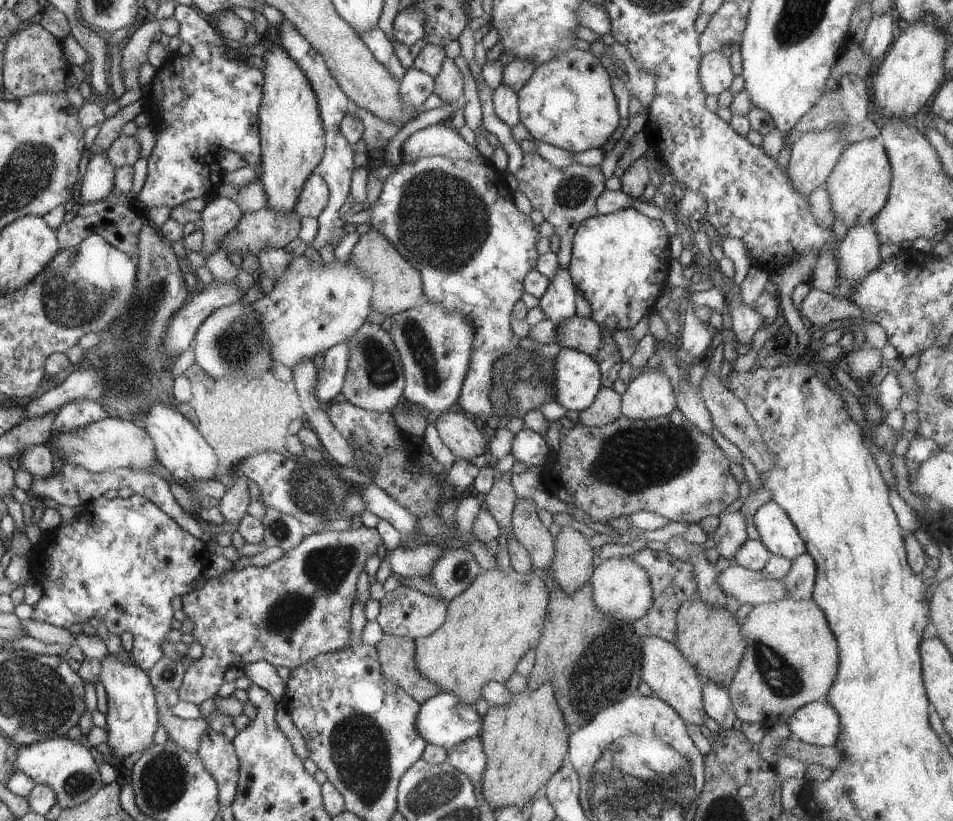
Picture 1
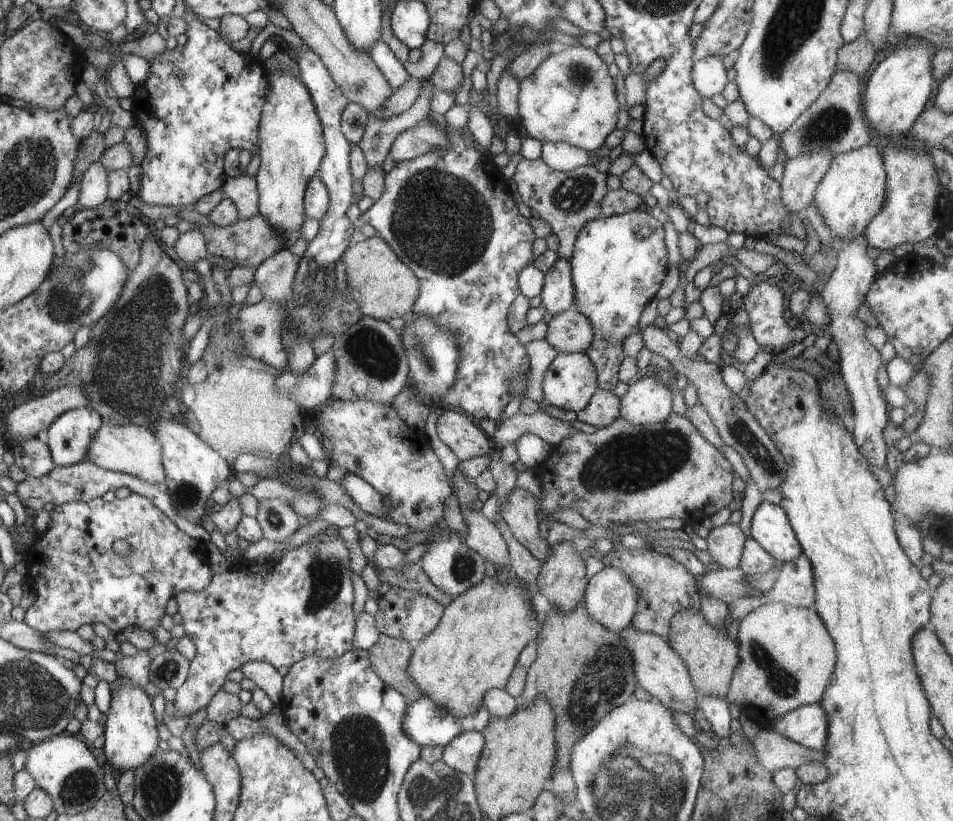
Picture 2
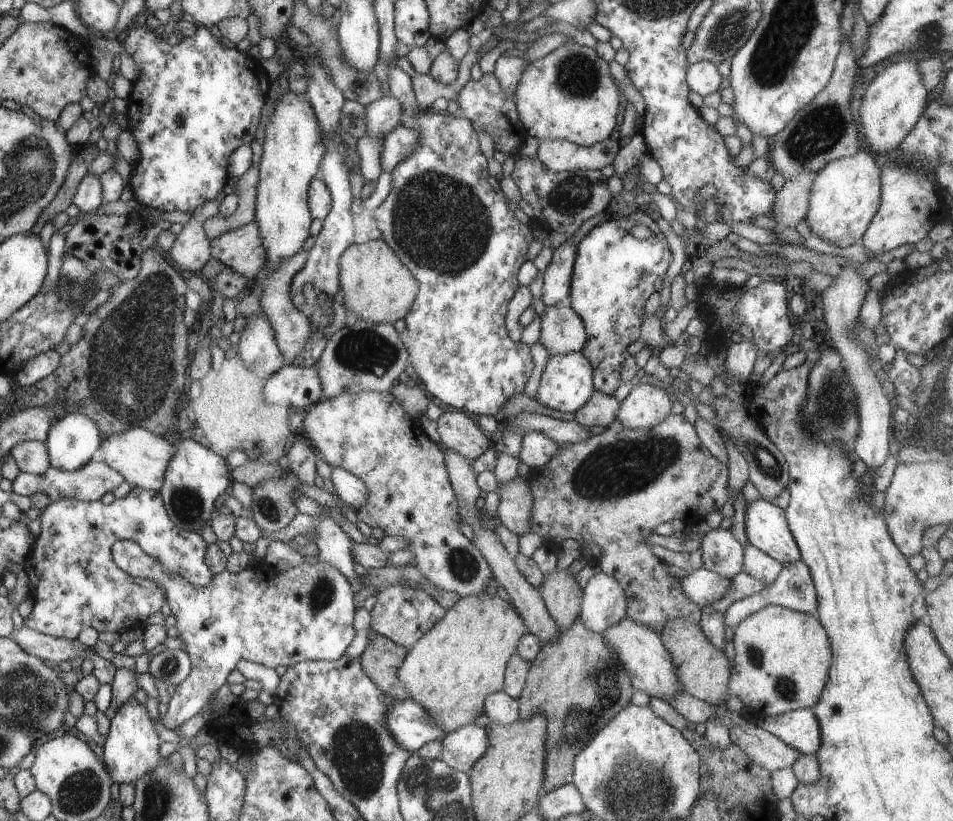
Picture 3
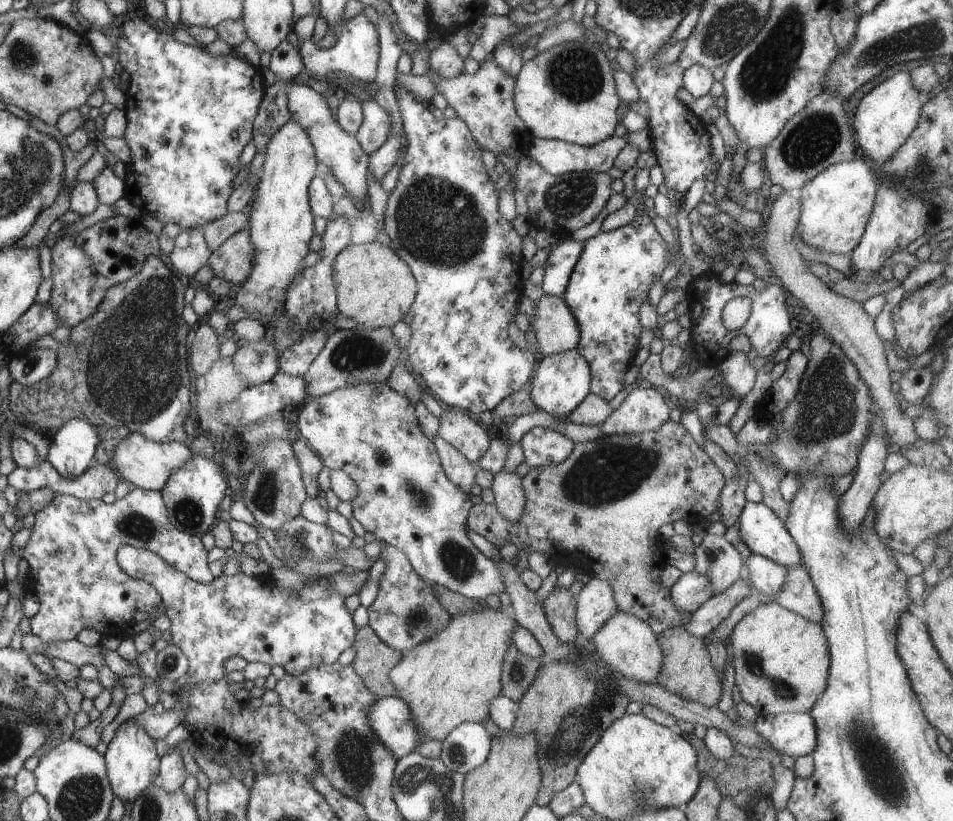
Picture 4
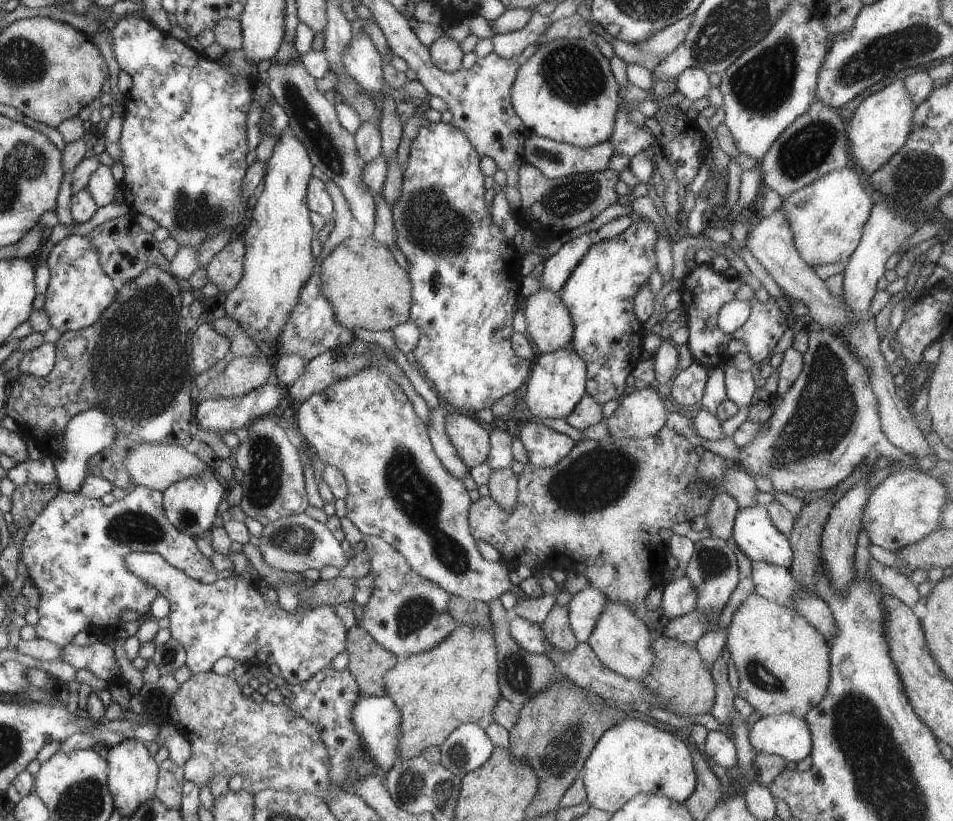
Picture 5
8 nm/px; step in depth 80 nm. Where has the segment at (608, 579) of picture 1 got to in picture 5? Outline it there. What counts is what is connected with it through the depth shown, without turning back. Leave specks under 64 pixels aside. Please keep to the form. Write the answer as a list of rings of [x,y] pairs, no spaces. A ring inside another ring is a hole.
[[[589,585],[570,600],[568,614],[577,642],[587,642],[590,638],[600,620],[600,614],[604,612],[606,600],[608,600],[606,594],[596,590],[596,586]]]

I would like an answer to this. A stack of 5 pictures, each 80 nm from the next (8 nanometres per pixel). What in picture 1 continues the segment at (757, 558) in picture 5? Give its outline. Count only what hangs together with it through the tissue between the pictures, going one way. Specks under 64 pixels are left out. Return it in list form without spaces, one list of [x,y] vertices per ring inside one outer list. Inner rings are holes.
[[[770,501],[760,506],[753,520],[760,534],[759,540],[771,555],[793,560],[807,553],[806,544],[800,538],[796,526],[778,504]]]

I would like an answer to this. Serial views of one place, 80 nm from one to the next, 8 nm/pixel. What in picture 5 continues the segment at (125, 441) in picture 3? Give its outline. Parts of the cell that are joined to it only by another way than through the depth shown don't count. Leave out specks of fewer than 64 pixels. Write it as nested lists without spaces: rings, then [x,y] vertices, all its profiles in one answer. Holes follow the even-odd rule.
[[[138,442],[124,456],[124,468],[126,468],[132,480],[134,480],[135,485],[163,493],[174,482],[179,482],[182,478],[188,478],[188,476],[198,476],[208,466],[196,454],[188,452],[184,447]]]

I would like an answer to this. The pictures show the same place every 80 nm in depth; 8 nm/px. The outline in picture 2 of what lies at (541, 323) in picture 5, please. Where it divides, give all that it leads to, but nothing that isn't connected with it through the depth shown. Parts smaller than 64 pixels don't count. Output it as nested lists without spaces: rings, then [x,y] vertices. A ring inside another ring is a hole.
[[[575,306],[553,316],[547,326],[545,340],[548,340],[548,344],[554,346],[558,353],[586,353],[594,340],[592,322]]]

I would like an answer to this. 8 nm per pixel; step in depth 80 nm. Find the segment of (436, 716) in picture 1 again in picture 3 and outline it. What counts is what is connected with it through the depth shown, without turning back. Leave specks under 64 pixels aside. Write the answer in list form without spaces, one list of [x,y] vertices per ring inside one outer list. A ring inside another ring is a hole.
[[[411,699],[394,702],[384,726],[392,734],[396,744],[410,752],[418,752],[430,741],[442,742],[448,736],[448,732],[430,718],[426,708]]]

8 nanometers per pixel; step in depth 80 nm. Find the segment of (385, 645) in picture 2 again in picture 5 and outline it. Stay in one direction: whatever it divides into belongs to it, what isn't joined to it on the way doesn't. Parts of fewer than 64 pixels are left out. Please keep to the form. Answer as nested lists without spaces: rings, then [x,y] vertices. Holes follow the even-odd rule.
[[[357,623],[348,630],[345,654],[350,656],[347,670],[356,678],[360,692],[367,696],[387,696],[384,674],[397,666],[400,658],[378,644]]]

